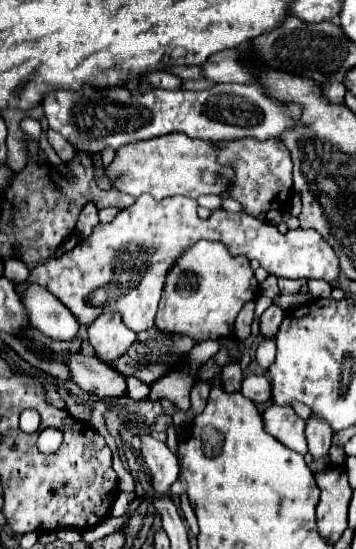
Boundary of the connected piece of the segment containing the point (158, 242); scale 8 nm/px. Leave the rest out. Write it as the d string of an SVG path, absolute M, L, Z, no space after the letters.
M140 195L138 201L130 209L120 211L112 223L106 223L106 225L100 223L86 241L78 243L72 251L64 253L62 259L48 259L46 263L36 265L30 271L28 281L16 285L16 289L22 289L22 287L26 289L30 283L36 283L36 285L48 289L74 313L74 317L82 325L90 325L106 309L118 311L118 313L122 313L124 323L132 331L140 333L140 331L154 327L154 315L158 309L158 301L160 301L160 293L162 293L168 269L172 269L172 265L176 263L176 257L180 257L180 253L184 253L184 249L190 249L200 239L224 243L228 247L230 255L234 255L234 257L246 255L248 259L256 259L268 273L272 273L276 277L324 279L324 281L332 283L340 275L340 265L338 265L336 253L320 237L320 233L316 233L312 229L296 229L296 231L288 231L286 235L282 235L270 223L264 223L246 213L228 213L224 209L212 211L210 217L206 221L202 221L196 215L196 207L198 207L198 203L188 197L166 197L164 201L156 201L148 195Z

